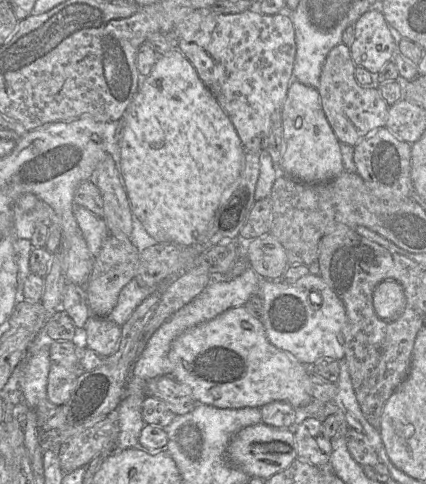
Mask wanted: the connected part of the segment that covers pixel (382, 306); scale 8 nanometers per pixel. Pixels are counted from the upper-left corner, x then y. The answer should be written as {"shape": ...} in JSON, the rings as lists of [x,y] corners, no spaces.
{"shape":[[[395,280],[381,282],[373,293],[373,307],[377,316],[387,322],[396,321],[406,307],[402,286]]]}

